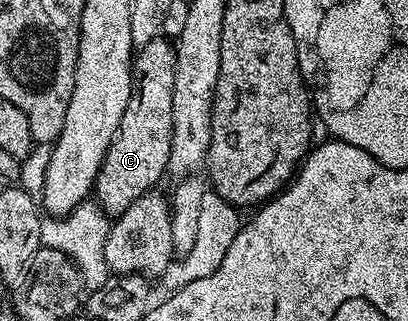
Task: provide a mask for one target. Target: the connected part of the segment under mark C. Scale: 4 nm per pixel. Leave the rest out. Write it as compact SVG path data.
M159 37L137 48L128 109L124 109L124 117L120 117L120 125L112 137L112 145L108 145L98 179L94 182L96 202L107 216L123 215L132 201L155 190L162 174L167 174L172 149L172 85L176 85L175 44Z

